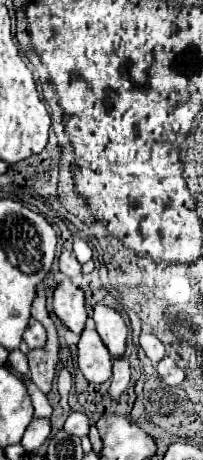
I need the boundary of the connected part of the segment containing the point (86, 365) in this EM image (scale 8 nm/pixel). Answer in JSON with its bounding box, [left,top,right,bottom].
[78,329,112,383]

